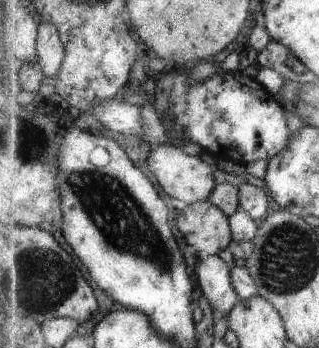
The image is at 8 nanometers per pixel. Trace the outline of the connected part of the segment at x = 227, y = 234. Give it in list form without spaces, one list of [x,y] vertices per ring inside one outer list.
[[[212,202],[190,205],[176,221],[190,248],[204,255],[219,255],[234,242],[230,217]]]

